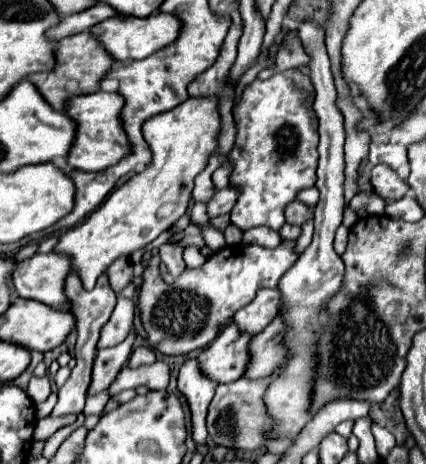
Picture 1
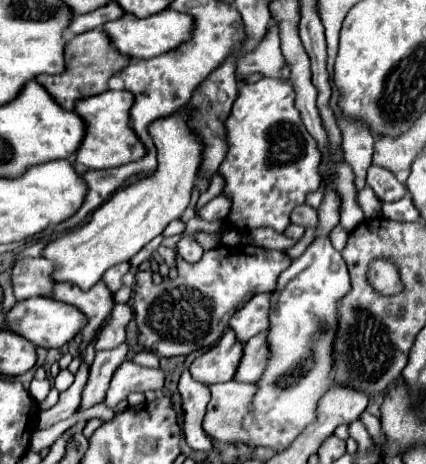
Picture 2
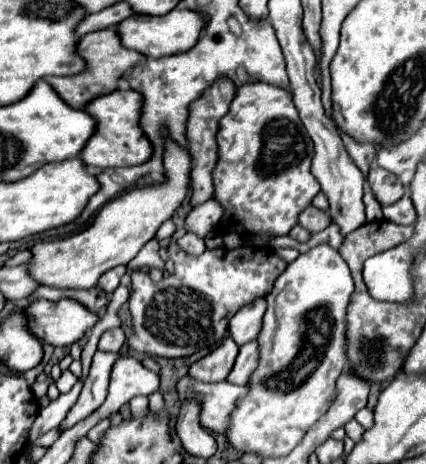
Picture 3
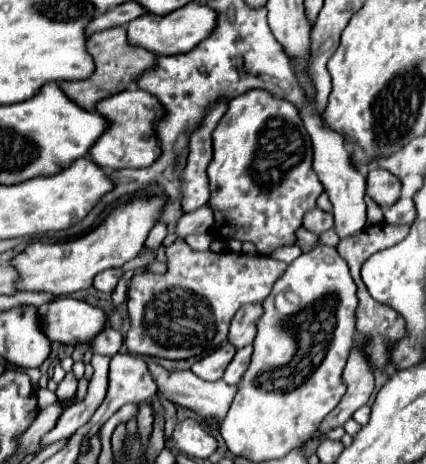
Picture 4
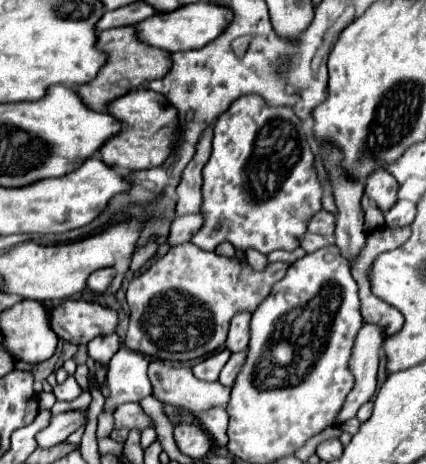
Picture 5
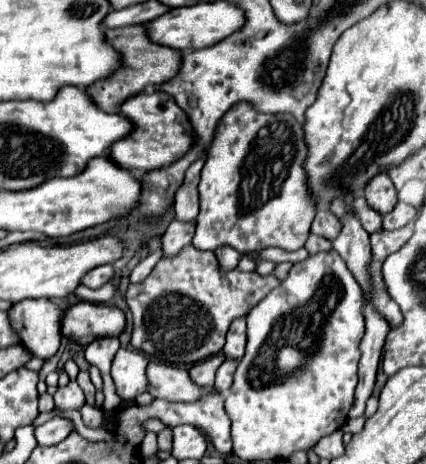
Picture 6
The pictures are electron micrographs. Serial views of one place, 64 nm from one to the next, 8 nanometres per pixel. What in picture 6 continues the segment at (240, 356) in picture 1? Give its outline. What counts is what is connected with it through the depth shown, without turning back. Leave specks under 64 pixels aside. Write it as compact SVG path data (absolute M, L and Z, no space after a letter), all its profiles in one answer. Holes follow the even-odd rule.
M216 354L216 356L210 356L208 360L202 360L202 362L196 362L192 368L190 368L190 376L196 384L200 386L212 386L214 384L214 378L216 378L216 368L220 368L220 364L226 360L224 354Z

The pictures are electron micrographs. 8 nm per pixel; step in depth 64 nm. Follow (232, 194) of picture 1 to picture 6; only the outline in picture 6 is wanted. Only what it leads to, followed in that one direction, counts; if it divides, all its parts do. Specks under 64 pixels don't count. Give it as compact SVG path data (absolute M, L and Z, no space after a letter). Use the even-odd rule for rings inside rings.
M172 220L170 226L166 228L164 236L162 236L162 250L164 250L164 256L174 256L178 254L184 246L190 244L192 236L194 236L194 226L196 222L180 222L180 220Z

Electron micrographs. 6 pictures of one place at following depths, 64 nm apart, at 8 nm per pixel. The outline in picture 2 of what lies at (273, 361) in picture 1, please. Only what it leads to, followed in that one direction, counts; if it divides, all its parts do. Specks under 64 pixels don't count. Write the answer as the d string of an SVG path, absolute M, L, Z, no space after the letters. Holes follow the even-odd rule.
M262 332L244 344L244 356L234 380L256 382L268 366L268 332Z

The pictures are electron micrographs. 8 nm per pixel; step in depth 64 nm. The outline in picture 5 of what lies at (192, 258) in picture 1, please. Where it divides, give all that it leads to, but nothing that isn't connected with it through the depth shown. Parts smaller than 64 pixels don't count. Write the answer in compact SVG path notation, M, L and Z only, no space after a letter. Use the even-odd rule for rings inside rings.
M248 94L230 104L230 108L214 124L212 156L204 166L204 226L192 236L192 244L202 250L214 250L222 242L230 242L240 250L256 248L262 254L272 250L294 250L300 246L302 234L306 232L306 222L314 216L320 206L324 186L314 168L314 154L304 132L300 118L292 108L268 108L262 96Z

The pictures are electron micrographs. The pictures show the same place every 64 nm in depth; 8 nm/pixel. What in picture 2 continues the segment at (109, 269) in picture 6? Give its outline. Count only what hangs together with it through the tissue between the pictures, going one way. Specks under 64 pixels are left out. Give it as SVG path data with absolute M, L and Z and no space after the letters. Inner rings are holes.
M126 262L116 264L116 266L112 266L108 272L104 272L102 280L106 282L106 286L108 286L112 292L116 292L116 290L122 288L122 276L124 276L128 270L130 270L130 266L128 266Z

